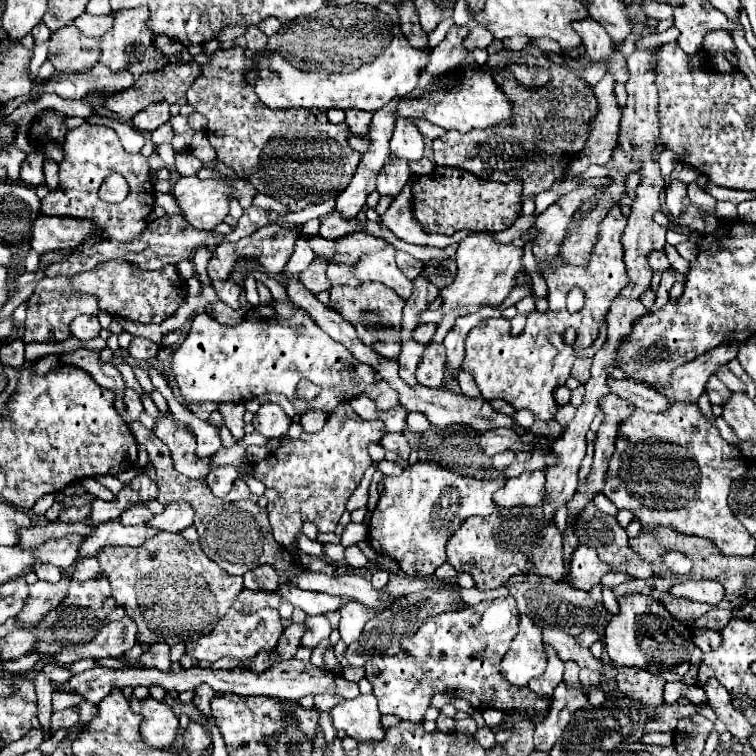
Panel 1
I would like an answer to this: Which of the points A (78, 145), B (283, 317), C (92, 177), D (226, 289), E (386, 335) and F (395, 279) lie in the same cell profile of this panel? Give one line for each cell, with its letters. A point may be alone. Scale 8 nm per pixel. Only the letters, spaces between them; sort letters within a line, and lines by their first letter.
A C
B
D
E
F

